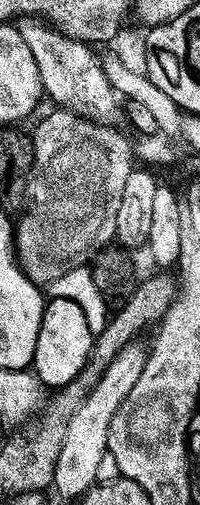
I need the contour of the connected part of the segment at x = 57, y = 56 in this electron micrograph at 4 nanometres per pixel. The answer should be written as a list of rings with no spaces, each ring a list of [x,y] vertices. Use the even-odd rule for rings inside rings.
[[[33,16],[23,17],[16,27],[35,57],[47,99],[50,97],[59,107],[95,120],[110,120],[117,110],[119,113],[119,95],[105,78],[99,55],[94,55],[90,51],[93,49],[87,43],[69,38],[62,31],[54,29],[49,24],[43,24]]]

